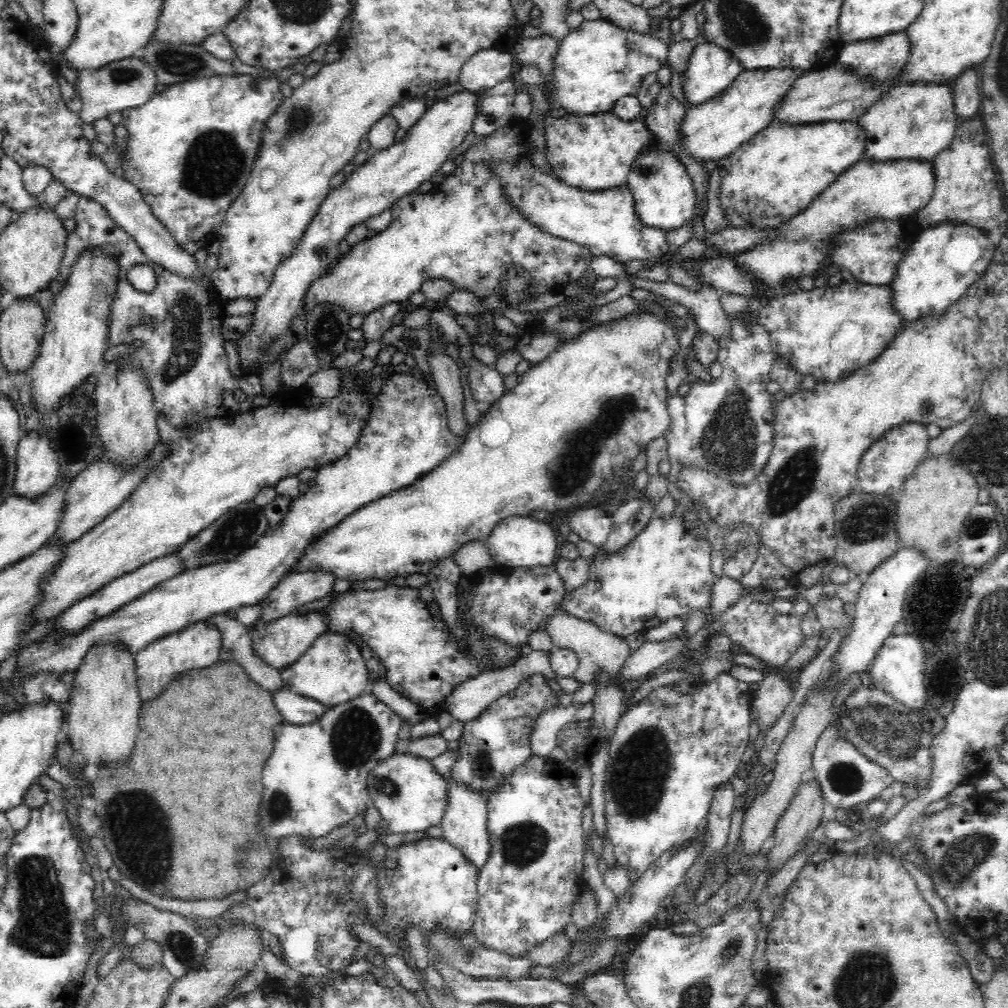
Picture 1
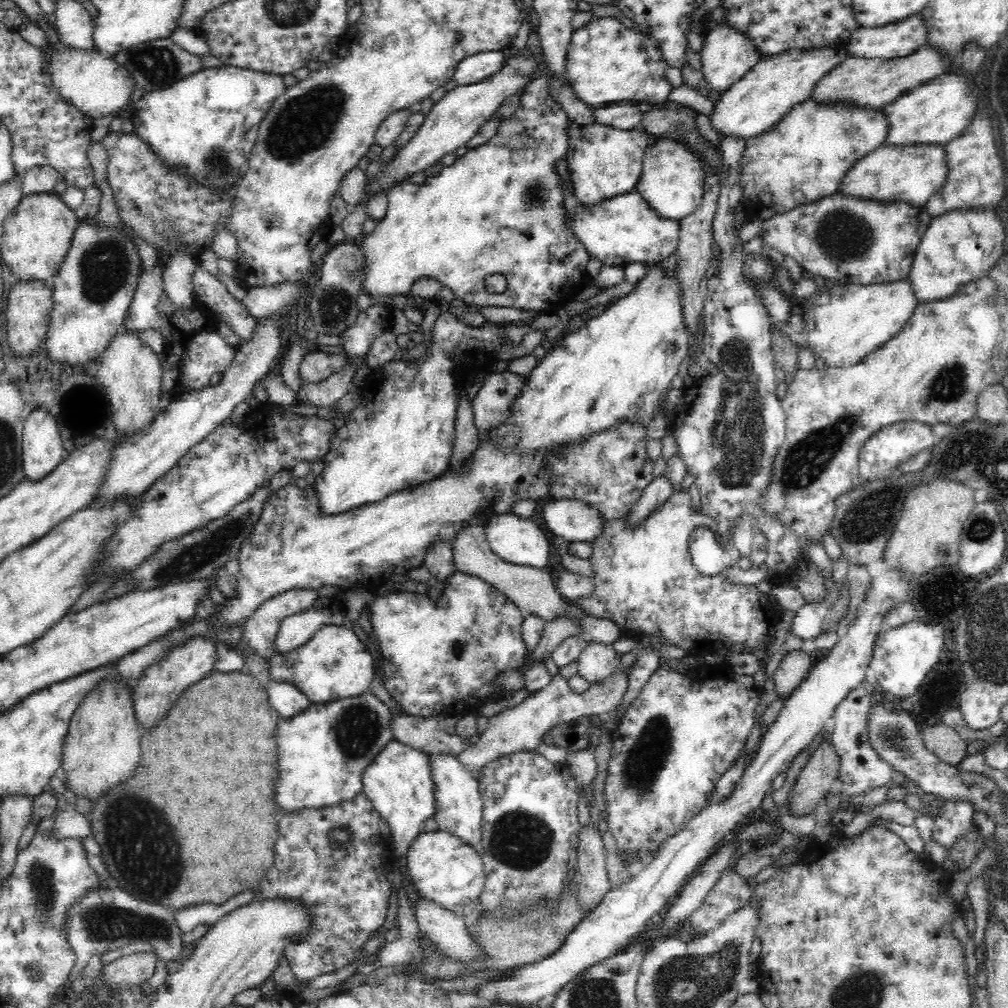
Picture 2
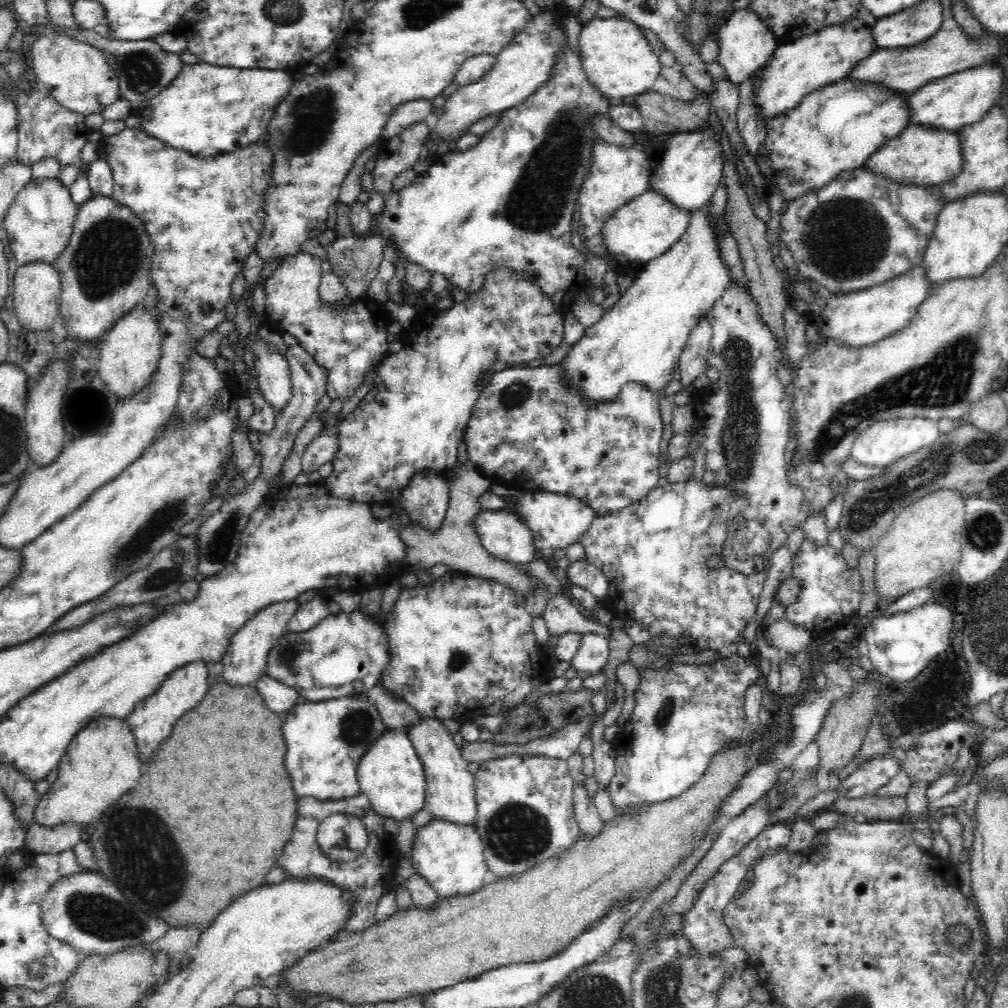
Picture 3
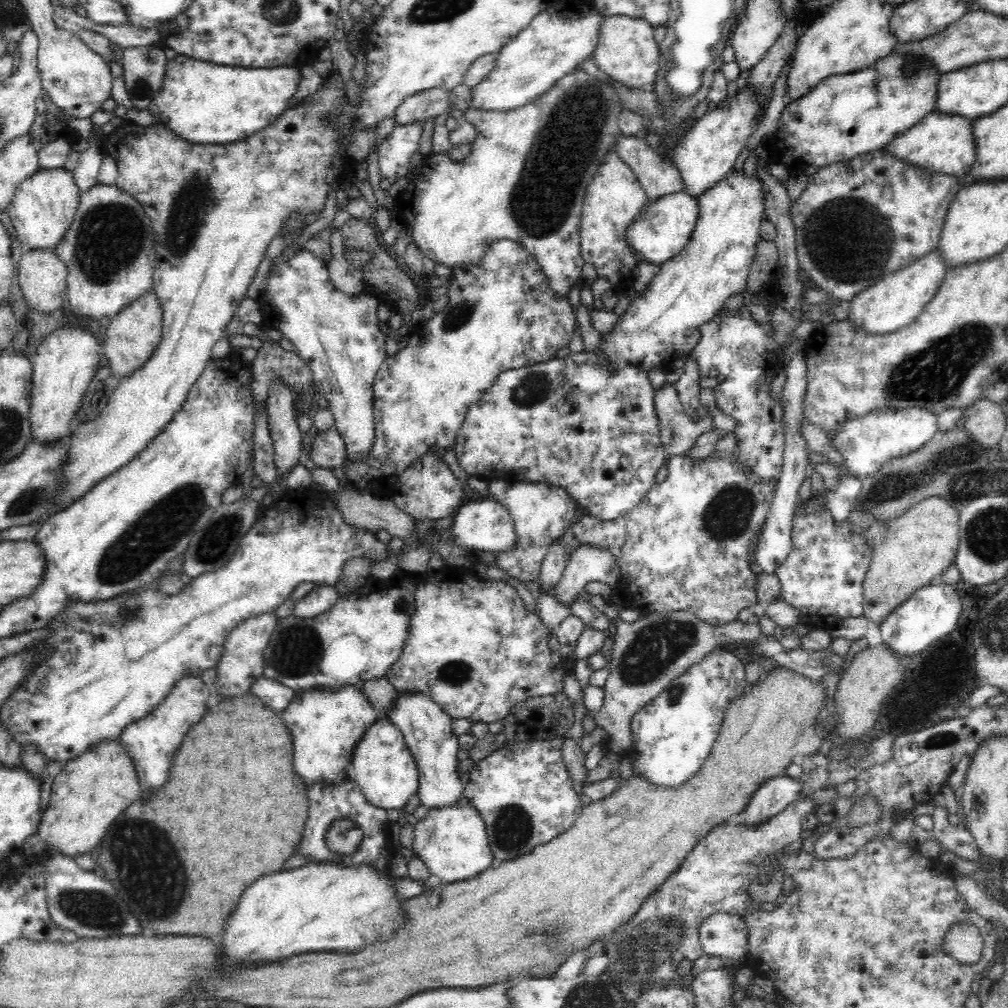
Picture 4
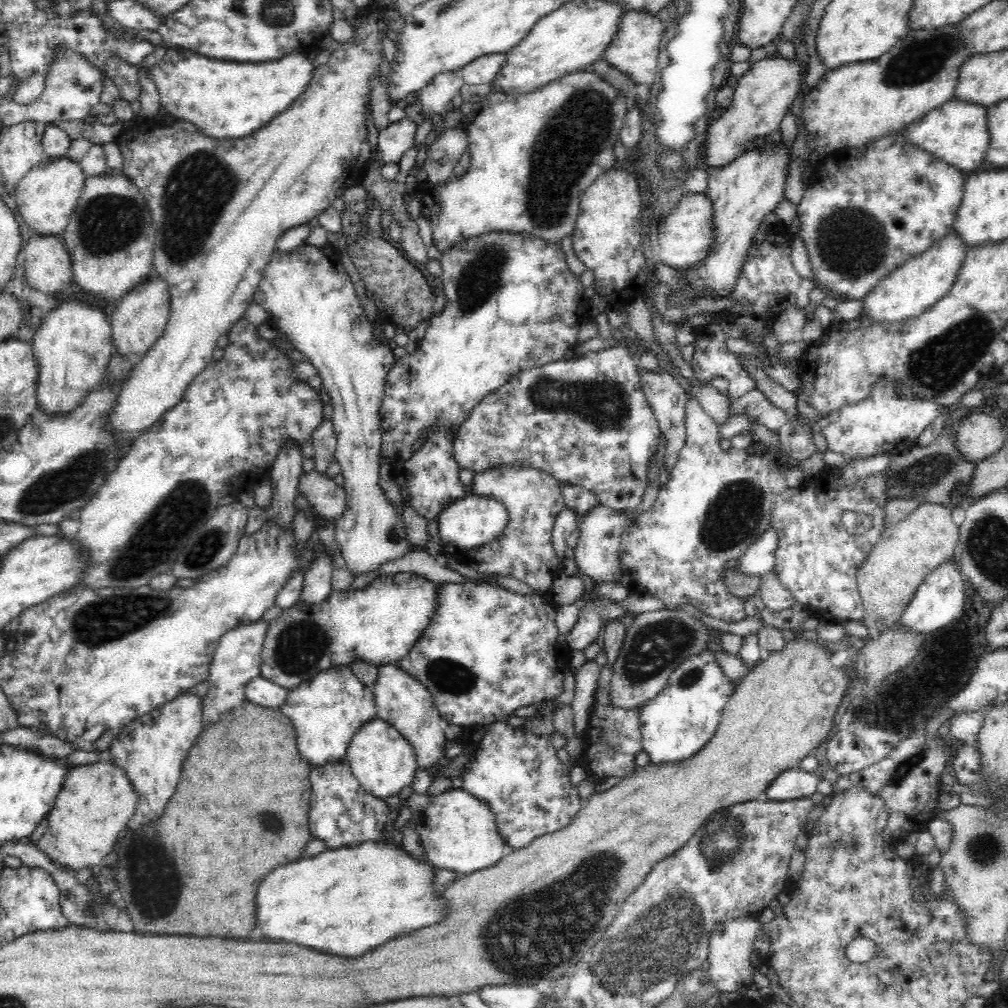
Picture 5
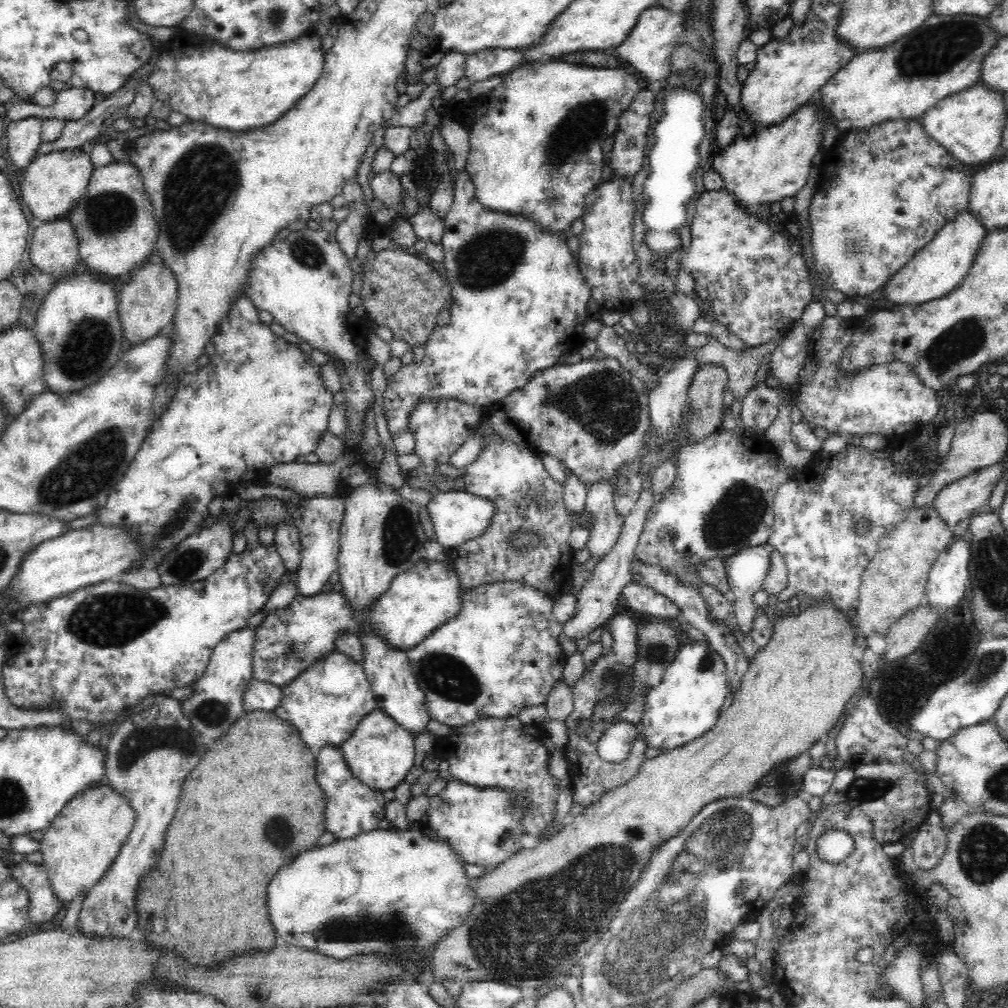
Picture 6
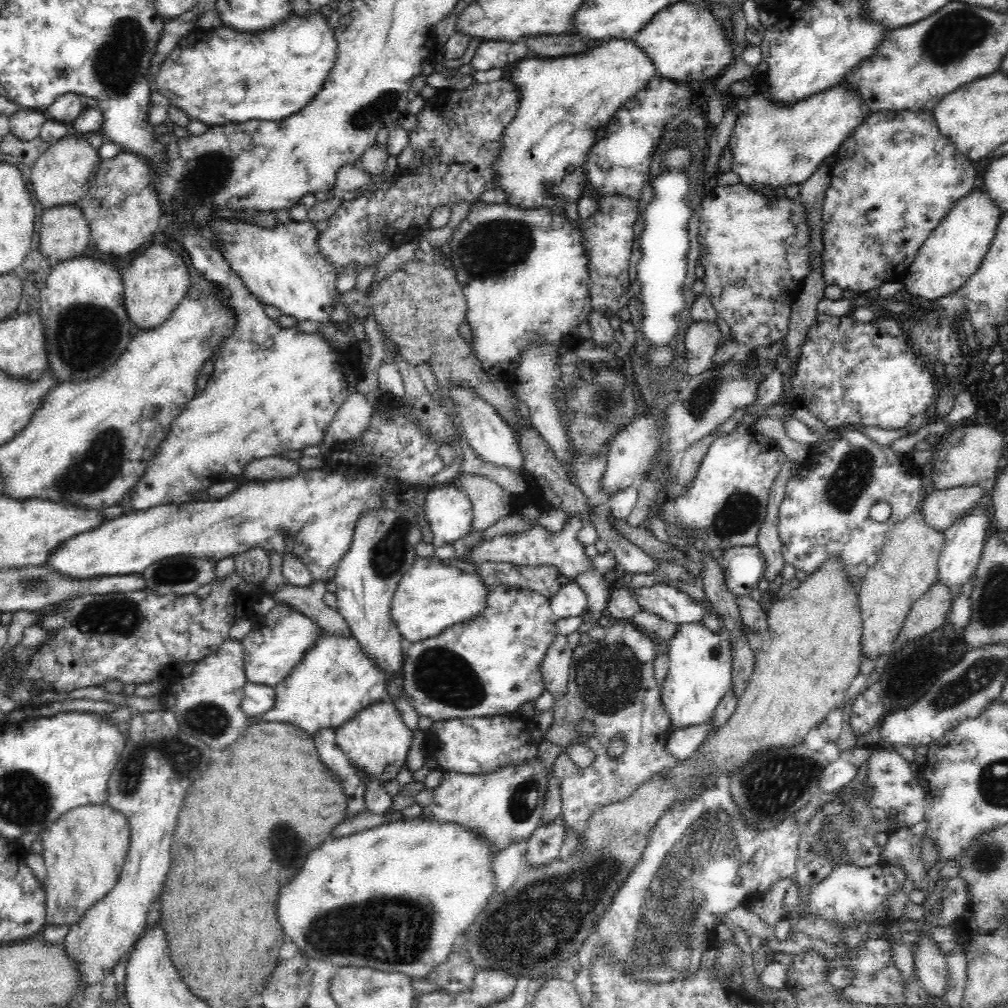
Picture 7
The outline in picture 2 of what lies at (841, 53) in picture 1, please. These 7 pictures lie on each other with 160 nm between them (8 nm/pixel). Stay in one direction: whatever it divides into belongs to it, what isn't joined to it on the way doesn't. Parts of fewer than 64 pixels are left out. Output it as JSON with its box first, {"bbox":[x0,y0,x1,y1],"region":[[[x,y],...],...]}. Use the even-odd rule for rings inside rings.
{"bbox":[847,11,927,59],"region":[[[921,11],[914,12],[914,15],[910,15],[906,19],[884,24],[882,27],[870,28],[858,26],[858,30],[849,36],[848,44],[850,44],[850,48],[848,48],[847,54],[849,54],[850,57],[859,56],[859,58],[886,59],[898,56],[908,56],[909,54],[912,54],[912,52],[918,51],[918,48],[921,48],[924,44],[927,44],[927,28],[925,28],[923,14],[921,14]]]}

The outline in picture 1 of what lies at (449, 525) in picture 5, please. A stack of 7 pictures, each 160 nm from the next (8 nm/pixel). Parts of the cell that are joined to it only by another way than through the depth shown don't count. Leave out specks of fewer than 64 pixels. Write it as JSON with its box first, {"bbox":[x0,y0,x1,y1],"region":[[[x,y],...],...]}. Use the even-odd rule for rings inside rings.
{"bbox":[484,515,561,568],"region":[[[530,515],[512,516],[502,520],[490,530],[490,536],[484,541],[491,558],[506,568],[550,566],[556,560],[556,551],[561,542],[558,532],[552,530],[550,525],[538,522]]]}

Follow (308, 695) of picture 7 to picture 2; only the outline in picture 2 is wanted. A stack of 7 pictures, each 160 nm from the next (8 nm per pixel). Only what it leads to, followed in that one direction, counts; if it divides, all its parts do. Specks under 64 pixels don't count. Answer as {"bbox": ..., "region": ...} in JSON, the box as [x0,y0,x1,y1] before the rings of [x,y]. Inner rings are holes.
{"bbox":[276,692,393,812],"region":[[[371,692],[330,703],[312,703],[304,712],[290,720],[278,722],[278,766],[280,778],[276,784],[276,802],[284,812],[300,808],[323,808],[353,800],[362,793],[362,772],[393,740],[391,714],[388,706]]]}

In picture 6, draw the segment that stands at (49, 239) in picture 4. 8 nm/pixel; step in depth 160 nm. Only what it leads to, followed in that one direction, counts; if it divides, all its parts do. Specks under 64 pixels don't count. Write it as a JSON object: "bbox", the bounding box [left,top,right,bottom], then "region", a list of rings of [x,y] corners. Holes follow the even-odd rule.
{"bbox":[22,147,94,222],"region":[[[81,147],[68,148],[36,156],[27,166],[22,176],[22,194],[24,202],[30,206],[32,214],[44,222],[67,218],[70,208],[83,200],[87,191],[91,174],[94,172],[91,154]]]}

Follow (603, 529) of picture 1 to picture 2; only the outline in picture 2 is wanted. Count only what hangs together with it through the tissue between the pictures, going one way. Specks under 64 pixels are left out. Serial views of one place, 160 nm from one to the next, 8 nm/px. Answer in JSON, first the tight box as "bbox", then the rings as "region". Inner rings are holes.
{"bbox":[542,499,604,542],"region":[[[556,499],[542,506],[546,530],[566,542],[592,542],[602,532],[604,520],[598,509],[578,499]]]}

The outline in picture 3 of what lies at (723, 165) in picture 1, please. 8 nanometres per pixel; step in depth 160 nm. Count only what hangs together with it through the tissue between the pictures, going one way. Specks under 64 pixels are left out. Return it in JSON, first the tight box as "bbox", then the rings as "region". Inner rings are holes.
{"bbox":[756,77,910,201],"region":[[[849,77],[817,88],[792,110],[768,120],[766,140],[756,153],[757,166],[767,176],[767,182],[772,186],[778,184],[785,201],[792,201],[814,188],[822,188],[843,171],[863,166],[886,141],[897,137],[910,124],[908,96],[897,94],[879,84]]]}

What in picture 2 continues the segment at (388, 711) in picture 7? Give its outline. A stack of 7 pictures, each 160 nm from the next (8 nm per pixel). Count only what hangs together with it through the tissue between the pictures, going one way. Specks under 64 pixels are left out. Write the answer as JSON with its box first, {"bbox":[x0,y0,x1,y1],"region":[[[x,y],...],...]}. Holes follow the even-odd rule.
{"bbox":[362,740,434,874],"region":[[[391,740],[378,755],[377,758],[362,772],[362,794],[370,800],[372,806],[379,812],[381,820],[390,826],[392,847],[395,849],[392,860],[398,862],[401,874],[407,870],[407,850],[410,843],[421,830],[421,824],[434,814],[434,784],[430,775],[429,756],[410,746],[402,745],[398,740]]]}

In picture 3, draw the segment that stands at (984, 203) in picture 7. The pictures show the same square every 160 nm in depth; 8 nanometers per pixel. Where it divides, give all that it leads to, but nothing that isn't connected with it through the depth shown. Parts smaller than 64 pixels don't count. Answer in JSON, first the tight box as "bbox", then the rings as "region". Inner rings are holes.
{"bbox":[820,266,932,347],"region":[[[918,266],[911,267],[905,274],[893,280],[871,288],[829,295],[828,304],[824,306],[824,320],[820,322],[820,332],[826,339],[837,340],[843,346],[862,347],[874,344],[906,327],[918,314],[918,308],[928,298],[932,288],[926,278],[926,269]]]}

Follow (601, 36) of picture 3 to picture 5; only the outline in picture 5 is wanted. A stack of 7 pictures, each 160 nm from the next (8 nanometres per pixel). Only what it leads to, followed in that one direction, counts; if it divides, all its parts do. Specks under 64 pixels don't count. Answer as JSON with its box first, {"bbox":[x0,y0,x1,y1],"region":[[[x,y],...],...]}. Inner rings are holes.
{"bbox":[602,12,667,84],"region":[[[625,12],[621,16],[618,34],[607,46],[602,58],[606,59],[610,67],[625,72],[634,82],[654,84],[660,77],[657,66],[658,54],[667,25],[658,16],[652,16],[651,12]]]}

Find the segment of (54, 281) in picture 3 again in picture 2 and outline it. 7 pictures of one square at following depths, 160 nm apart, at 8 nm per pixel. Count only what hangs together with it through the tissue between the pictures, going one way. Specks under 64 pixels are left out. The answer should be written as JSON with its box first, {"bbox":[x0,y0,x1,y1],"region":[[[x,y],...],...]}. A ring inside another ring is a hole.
{"bbox":[7,281,54,356],"region":[[[45,281],[16,282],[11,288],[7,311],[7,342],[11,350],[20,356],[30,354],[32,350],[37,352],[38,347],[46,340],[54,295],[52,287],[48,287]]]}

